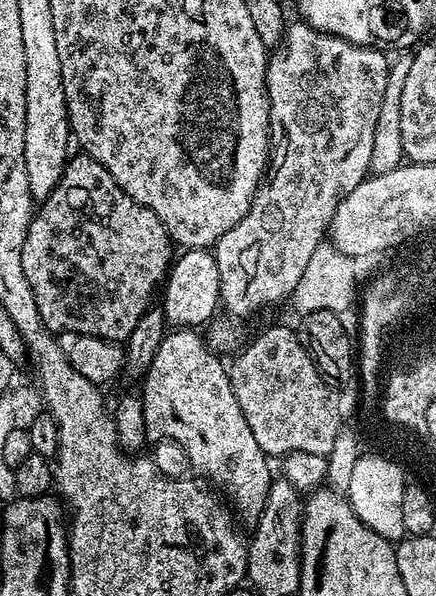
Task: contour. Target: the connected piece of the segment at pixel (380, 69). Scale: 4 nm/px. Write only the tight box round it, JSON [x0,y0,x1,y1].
[213,21,389,315]

